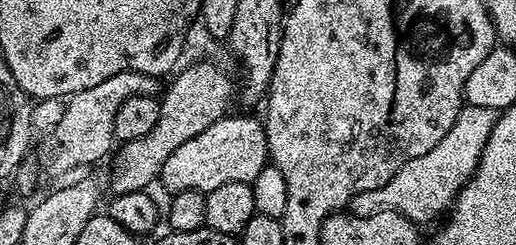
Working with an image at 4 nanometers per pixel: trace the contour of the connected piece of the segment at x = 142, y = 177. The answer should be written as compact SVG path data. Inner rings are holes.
M196 62L182 70L171 79L173 82L169 88L167 85L160 103L158 124L154 124L154 132L146 132L142 140L130 140L119 147L120 155L118 150L115 155L116 163L112 166L113 195L148 190L151 182L155 183L159 179L162 164L166 164L166 160L174 156L176 149L182 148L186 140L194 140L194 136L206 132L210 124L229 113L232 78L222 67L215 66L212 62Z

